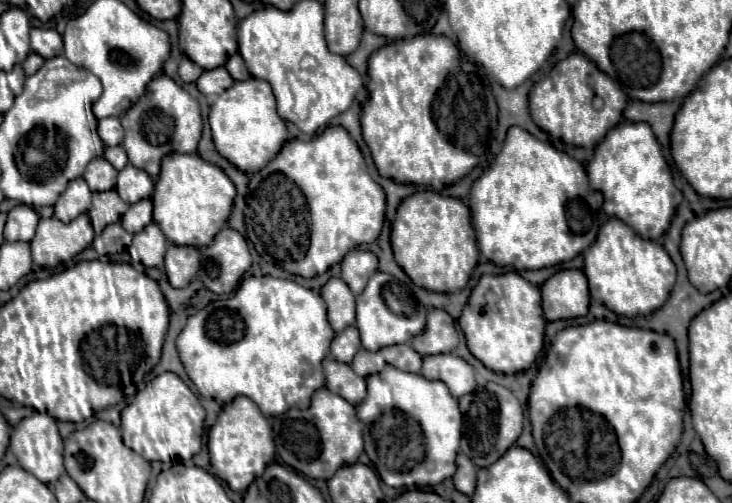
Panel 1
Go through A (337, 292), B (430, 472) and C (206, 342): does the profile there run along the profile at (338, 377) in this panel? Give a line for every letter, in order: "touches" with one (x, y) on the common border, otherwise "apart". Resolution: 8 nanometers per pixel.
A: apart
B: touches (365, 392)
C: touches (323, 370)

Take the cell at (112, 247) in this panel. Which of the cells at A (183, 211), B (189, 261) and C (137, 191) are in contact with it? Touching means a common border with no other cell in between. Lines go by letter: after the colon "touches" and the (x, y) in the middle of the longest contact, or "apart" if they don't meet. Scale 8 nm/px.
A: apart
B: apart
C: apart

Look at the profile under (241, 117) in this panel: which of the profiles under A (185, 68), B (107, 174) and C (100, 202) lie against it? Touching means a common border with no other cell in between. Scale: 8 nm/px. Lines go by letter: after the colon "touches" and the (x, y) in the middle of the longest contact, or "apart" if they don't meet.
A: apart
B: apart
C: apart

